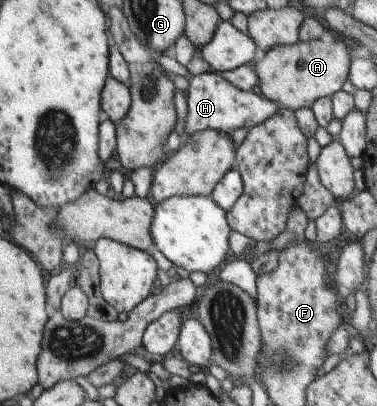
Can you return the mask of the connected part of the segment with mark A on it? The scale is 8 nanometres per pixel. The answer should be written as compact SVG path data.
M298 40L290 46L273 48L261 55L255 64L258 73L258 86L262 94L291 111L298 108L310 108L321 97L331 97L340 90L346 80L350 64L348 48L342 40L322 42L322 40Z

